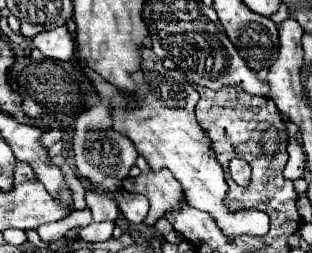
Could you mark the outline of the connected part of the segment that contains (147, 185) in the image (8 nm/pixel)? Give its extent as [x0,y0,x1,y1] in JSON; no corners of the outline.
[124,170,184,226]

